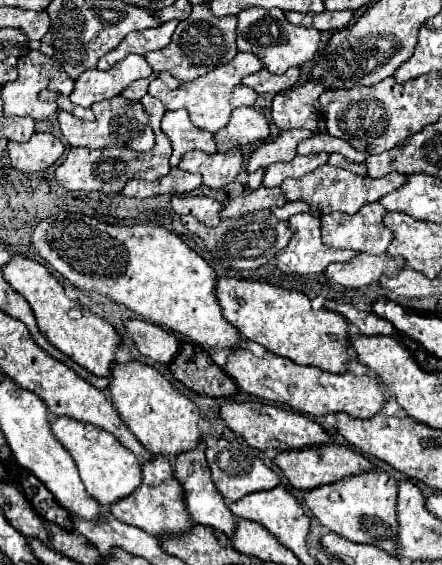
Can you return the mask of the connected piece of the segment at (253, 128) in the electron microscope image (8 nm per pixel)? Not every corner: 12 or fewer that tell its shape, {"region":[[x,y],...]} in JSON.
{"region":[[239,107],[215,135],[229,151],[269,135],[267,119],[253,107]]}

